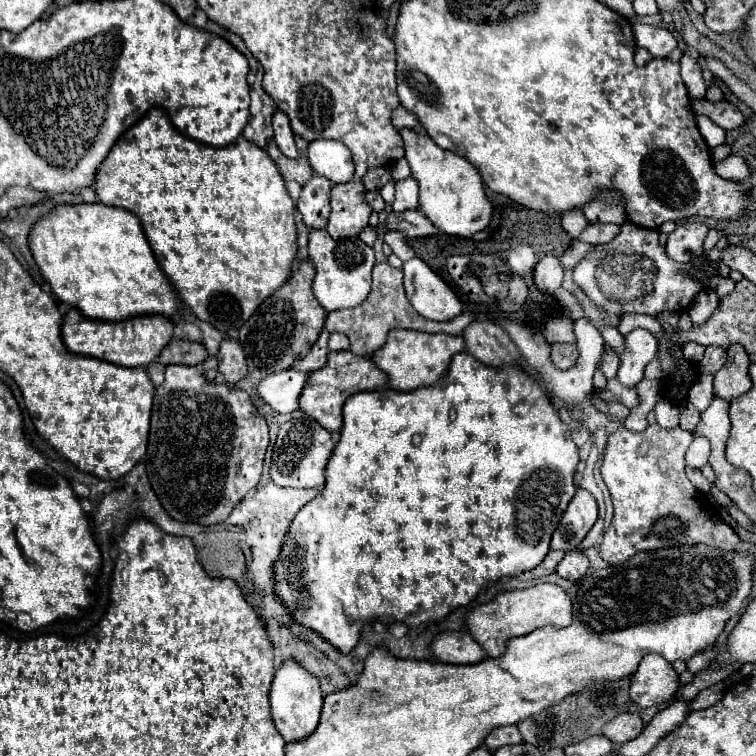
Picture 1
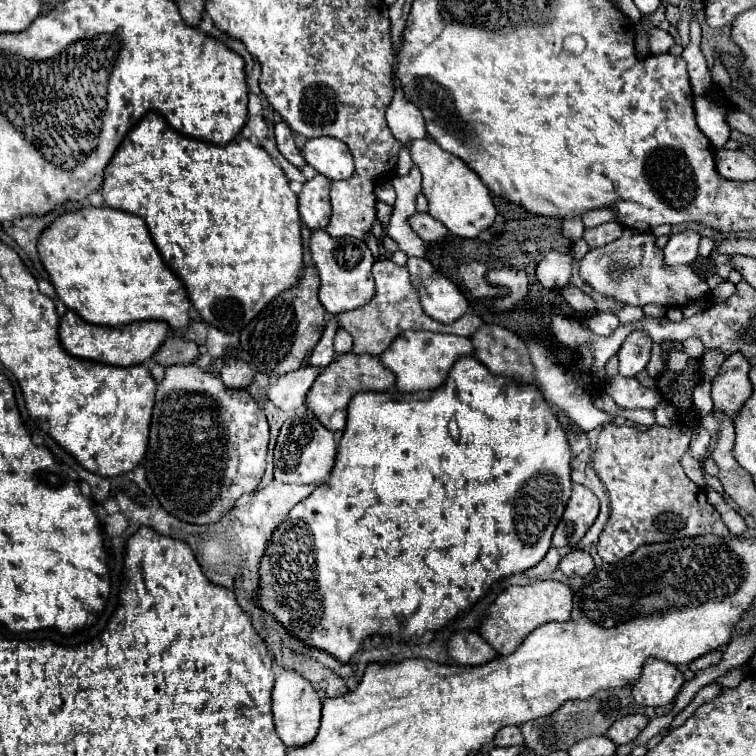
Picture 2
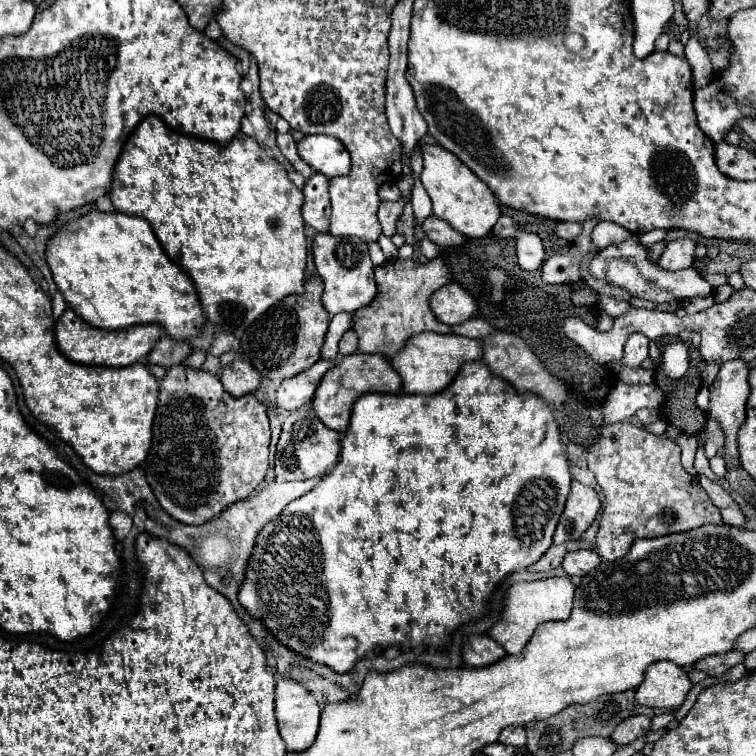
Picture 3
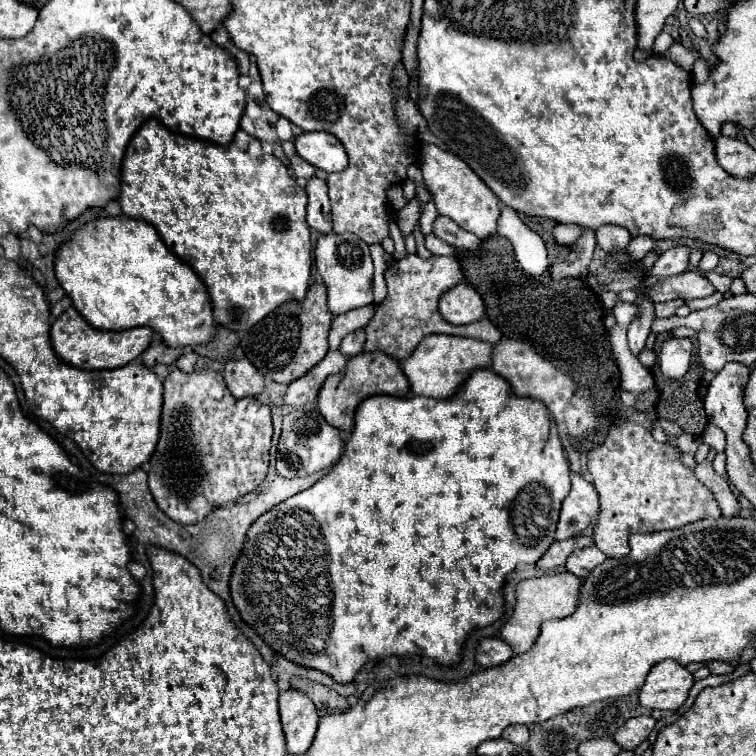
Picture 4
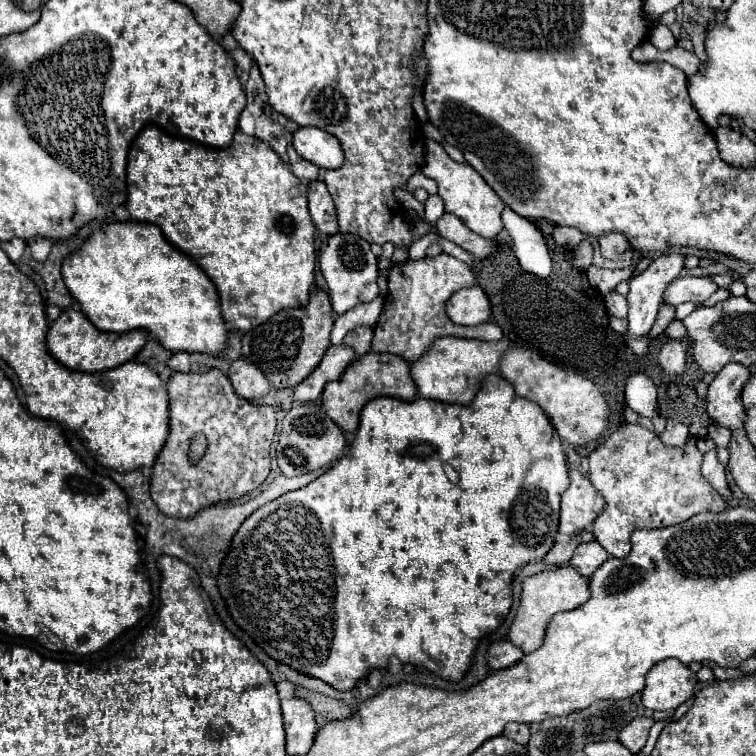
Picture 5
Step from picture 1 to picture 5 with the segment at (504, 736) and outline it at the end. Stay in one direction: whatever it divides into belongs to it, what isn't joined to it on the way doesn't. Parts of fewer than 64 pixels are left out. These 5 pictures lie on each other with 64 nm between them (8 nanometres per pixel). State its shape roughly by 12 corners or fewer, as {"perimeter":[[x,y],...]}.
{"perimeter":[[510,722],[504,728],[504,736],[518,744],[528,744],[528,724]]}

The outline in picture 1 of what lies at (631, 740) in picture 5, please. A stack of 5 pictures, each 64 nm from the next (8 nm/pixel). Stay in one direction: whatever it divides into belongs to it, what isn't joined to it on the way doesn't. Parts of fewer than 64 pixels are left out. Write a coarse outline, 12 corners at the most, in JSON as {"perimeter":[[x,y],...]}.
{"perimeter":[[626,712],[604,726],[602,734],[624,744],[644,730],[638,714]]}

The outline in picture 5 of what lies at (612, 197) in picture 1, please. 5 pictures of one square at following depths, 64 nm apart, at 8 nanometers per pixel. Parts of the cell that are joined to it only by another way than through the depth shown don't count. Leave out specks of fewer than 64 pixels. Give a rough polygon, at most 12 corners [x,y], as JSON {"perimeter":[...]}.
{"perimeter":[[584,240],[574,250],[574,268],[588,270],[592,244]]}

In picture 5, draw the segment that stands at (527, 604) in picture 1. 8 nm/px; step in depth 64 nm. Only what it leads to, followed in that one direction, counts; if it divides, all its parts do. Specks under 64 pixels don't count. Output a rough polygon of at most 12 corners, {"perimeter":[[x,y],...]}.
{"perimeter":[[570,564],[522,584],[508,640],[524,652],[544,642],[548,620],[590,598]]}

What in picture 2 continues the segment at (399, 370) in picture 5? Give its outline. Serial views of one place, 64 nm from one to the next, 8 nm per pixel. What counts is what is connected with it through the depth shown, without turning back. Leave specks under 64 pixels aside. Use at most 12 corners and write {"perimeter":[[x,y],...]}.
{"perimeter":[[342,354],[308,392],[306,406],[332,432],[352,396],[386,392],[396,376],[378,356]]}

